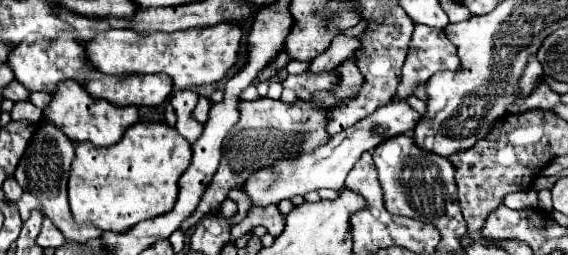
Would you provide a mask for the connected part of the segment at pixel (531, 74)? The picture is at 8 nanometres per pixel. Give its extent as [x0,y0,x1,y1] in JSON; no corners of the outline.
[520,56,542,96]

